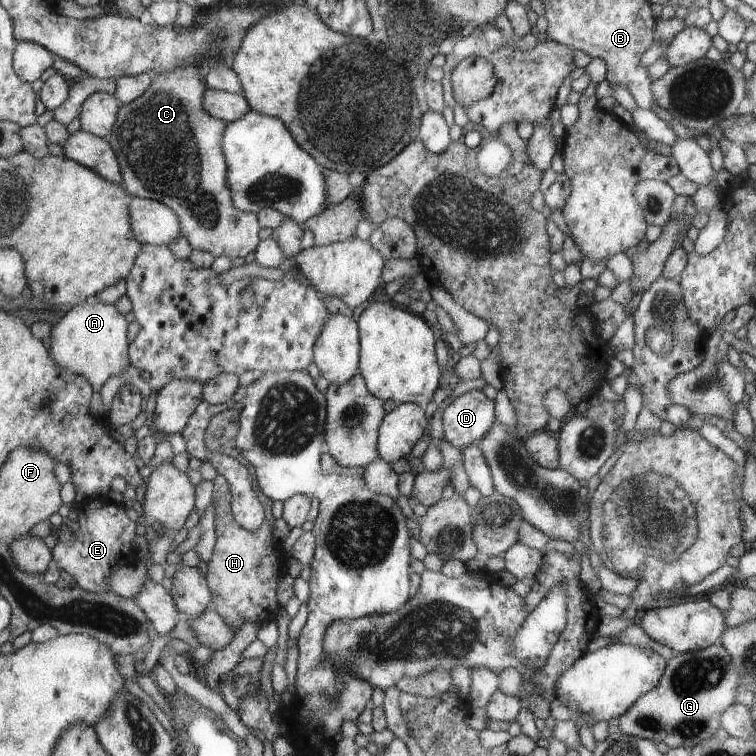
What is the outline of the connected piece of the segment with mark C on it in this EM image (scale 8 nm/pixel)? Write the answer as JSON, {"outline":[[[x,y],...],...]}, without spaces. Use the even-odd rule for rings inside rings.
{"outline":[[[178,67],[176,70],[173,70],[172,73],[160,74],[158,78],[152,81],[150,88],[148,88],[144,94],[141,94],[136,100],[120,108],[120,112],[117,114],[117,122],[113,126],[113,130],[107,139],[117,153],[117,158],[122,170],[122,186],[126,189],[126,192],[134,197],[161,202],[168,208],[171,208],[177,214],[181,224],[181,234],[188,240],[188,244],[191,246],[192,250],[210,252],[215,258],[218,258],[218,256],[228,256],[230,259],[238,257],[244,258],[247,254],[250,254],[250,252],[254,252],[258,243],[261,241],[258,235],[261,229],[260,220],[257,218],[256,214],[242,212],[233,205],[231,190],[226,179],[228,166],[225,161],[225,154],[221,149],[221,140],[222,137],[224,137],[225,128],[228,123],[220,119],[215,119],[203,109],[205,92],[208,88],[205,82],[202,82],[202,79],[196,67]]]}

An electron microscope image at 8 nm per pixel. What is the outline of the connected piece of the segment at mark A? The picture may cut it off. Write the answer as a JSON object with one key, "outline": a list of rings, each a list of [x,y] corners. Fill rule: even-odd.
{"outline":[[[97,296],[74,305],[52,326],[49,353],[64,372],[87,379],[96,392],[110,376],[120,376],[128,368],[128,322],[114,305],[102,303]]]}

